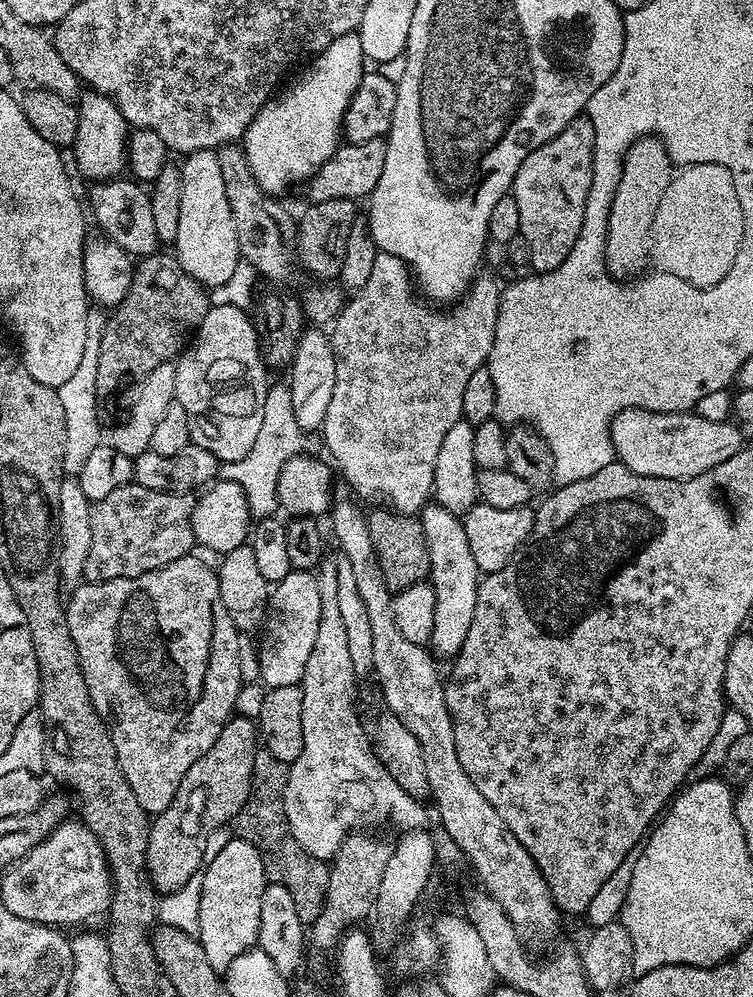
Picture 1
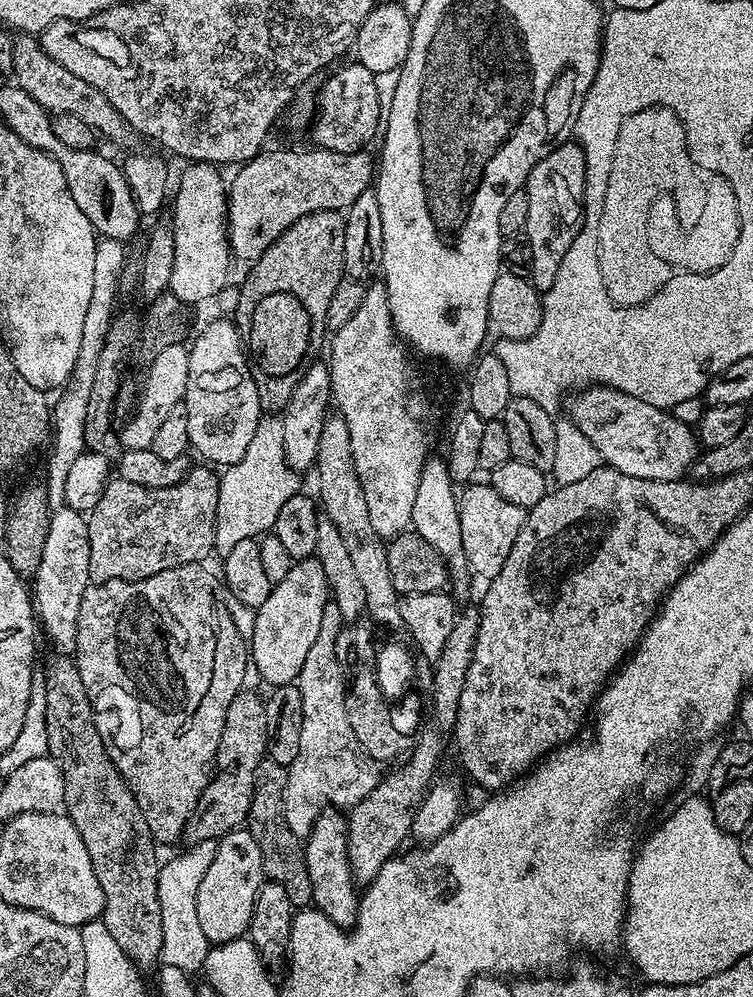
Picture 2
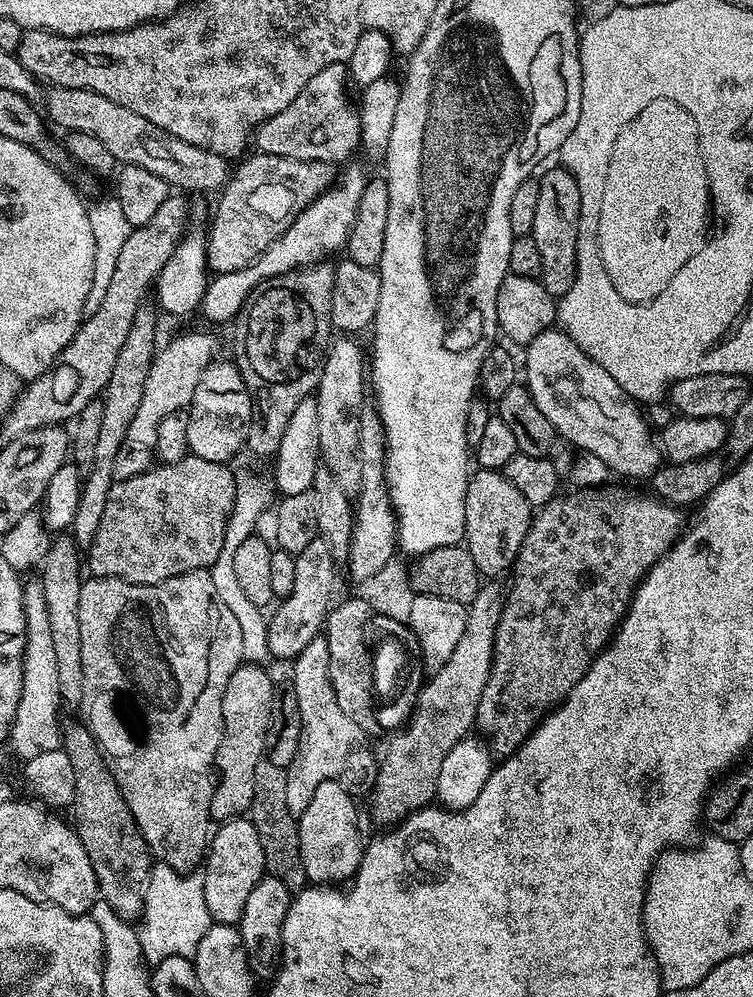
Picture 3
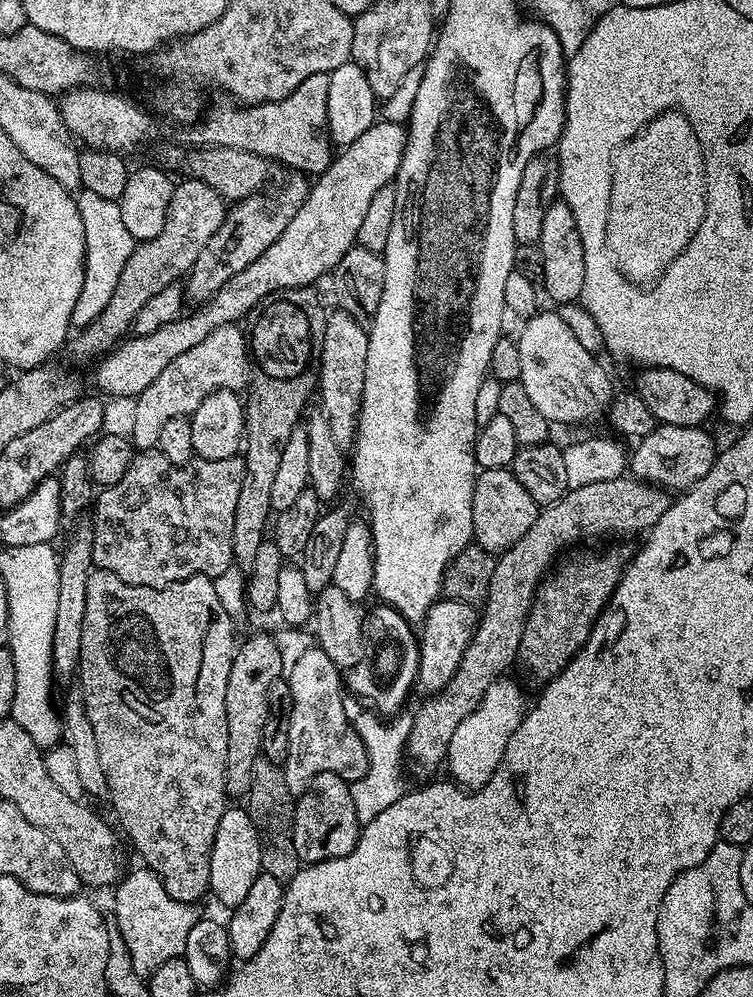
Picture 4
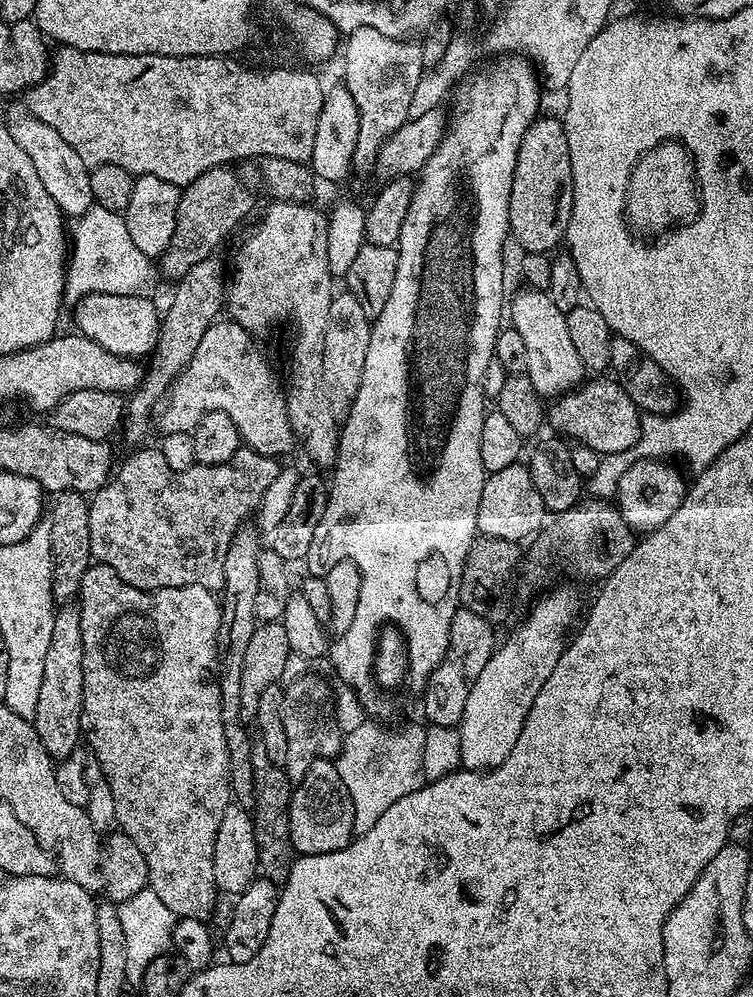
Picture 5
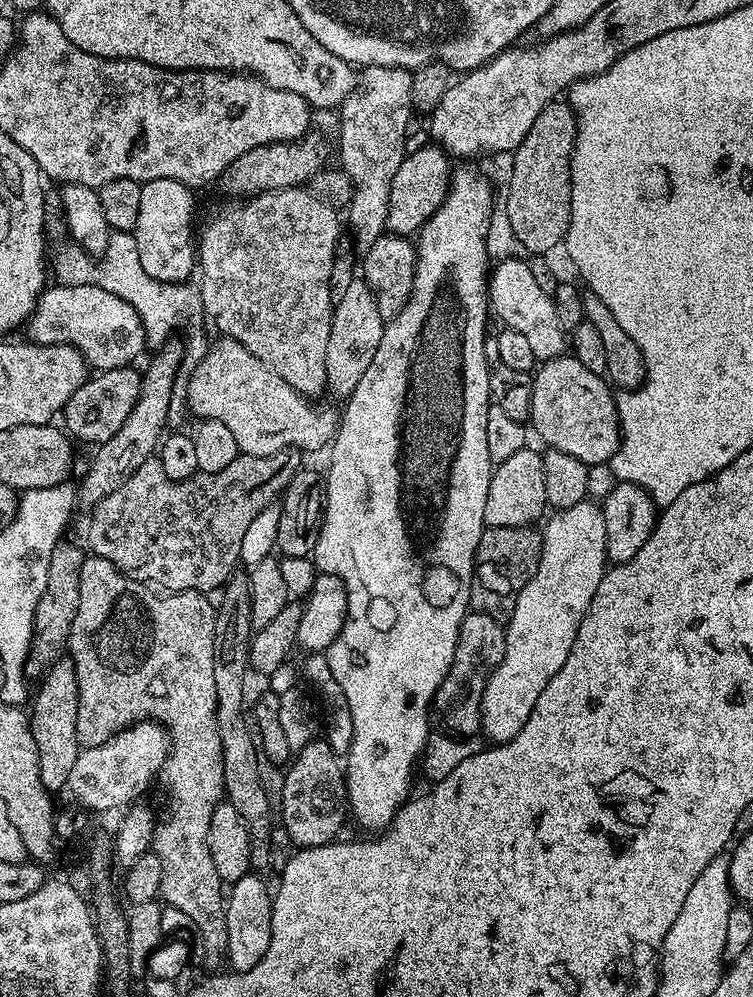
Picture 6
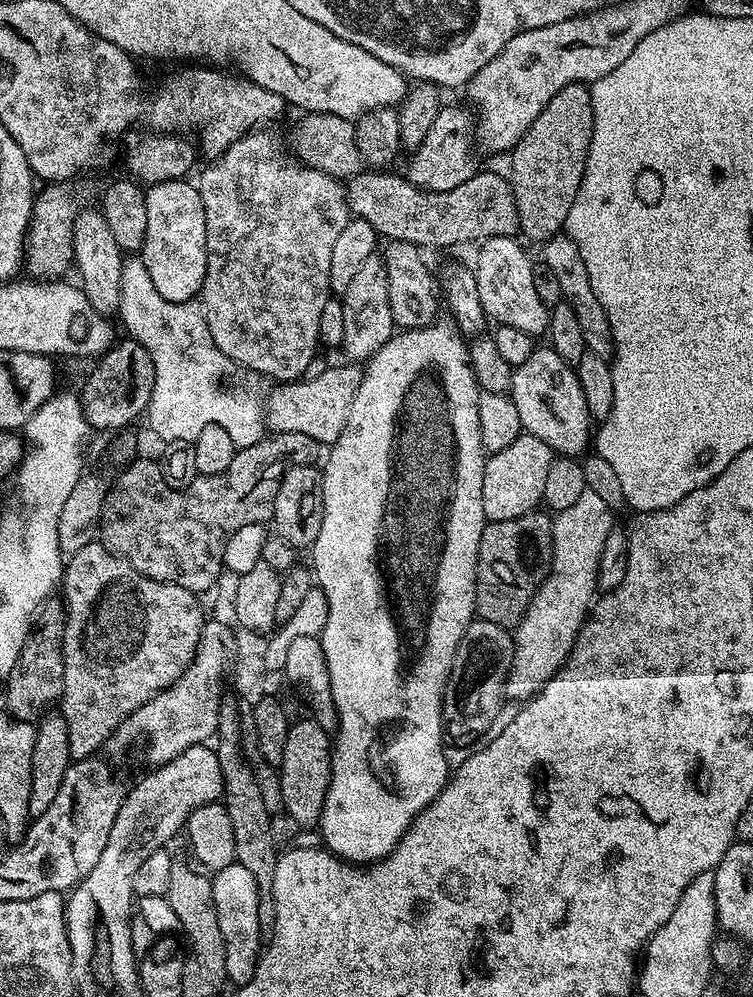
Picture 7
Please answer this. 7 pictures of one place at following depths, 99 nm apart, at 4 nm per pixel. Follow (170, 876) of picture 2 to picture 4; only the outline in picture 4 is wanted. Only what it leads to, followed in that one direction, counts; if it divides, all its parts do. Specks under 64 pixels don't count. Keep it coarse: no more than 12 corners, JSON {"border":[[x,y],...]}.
{"border":[[152,868],[115,889],[114,926],[146,980],[200,919]]}

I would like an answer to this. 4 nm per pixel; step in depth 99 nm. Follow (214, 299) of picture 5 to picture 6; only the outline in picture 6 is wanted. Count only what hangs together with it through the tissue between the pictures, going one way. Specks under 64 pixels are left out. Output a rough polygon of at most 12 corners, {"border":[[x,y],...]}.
{"border":[[169,338],[143,369],[138,402],[99,445],[75,489],[114,494],[153,459],[169,423],[184,346]]}

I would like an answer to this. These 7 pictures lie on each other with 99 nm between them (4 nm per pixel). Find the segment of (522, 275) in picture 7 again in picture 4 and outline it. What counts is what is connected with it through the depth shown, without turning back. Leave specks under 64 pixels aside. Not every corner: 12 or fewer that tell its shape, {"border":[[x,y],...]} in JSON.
{"border":[[556,310],[523,321],[518,383],[553,425],[605,415],[614,389]]}

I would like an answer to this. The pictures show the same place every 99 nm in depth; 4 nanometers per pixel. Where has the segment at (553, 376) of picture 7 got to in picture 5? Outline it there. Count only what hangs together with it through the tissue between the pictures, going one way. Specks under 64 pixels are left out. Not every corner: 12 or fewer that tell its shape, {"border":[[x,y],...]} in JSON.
{"border":[[585,379],[547,427],[599,454],[630,450],[642,413],[615,379]]}

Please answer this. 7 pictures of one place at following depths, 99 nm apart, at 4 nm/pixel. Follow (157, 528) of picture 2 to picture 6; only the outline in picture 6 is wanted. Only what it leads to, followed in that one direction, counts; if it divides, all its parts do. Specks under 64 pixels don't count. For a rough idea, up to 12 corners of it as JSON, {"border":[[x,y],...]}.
{"border":[[299,448],[166,478],[142,462],[87,547],[130,580],[215,593]]}

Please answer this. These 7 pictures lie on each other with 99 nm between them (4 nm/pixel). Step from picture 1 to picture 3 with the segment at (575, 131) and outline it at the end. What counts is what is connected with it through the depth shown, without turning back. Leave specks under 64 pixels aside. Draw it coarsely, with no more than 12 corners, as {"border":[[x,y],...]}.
{"border":[[571,172],[539,177],[532,237],[539,281],[559,298],[574,286],[580,199]]}

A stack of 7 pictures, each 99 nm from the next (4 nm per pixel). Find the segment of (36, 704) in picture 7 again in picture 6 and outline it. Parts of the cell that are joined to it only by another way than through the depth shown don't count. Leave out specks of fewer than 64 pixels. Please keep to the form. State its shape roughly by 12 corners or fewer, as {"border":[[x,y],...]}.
{"border":[[60,542],[34,610],[24,671],[65,655],[85,549]]}

